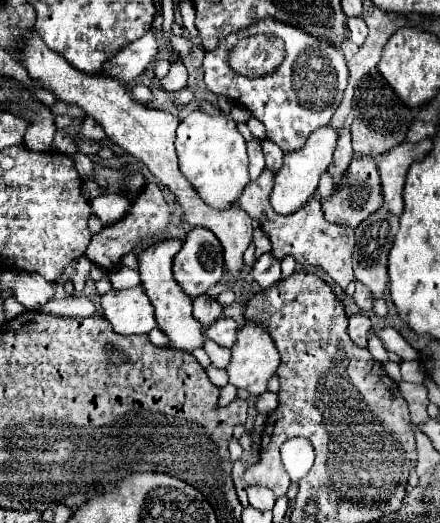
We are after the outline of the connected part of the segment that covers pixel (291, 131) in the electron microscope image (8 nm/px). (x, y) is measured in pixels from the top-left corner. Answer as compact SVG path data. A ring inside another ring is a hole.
M263 19L249 25L247 29L227 35L225 41L221 41L215 51L209 51L205 55L203 69L205 69L207 89L213 91L215 95L225 95L229 101L235 101L237 105L249 109L251 115L265 125L267 137L273 143L277 143L283 149L283 153L289 153L289 149L299 149L305 143L305 137L309 137L309 133L329 123L329 119L333 117L335 109L341 103L343 91L347 87L347 75L349 75L341 47L335 47L329 41L321 41L277 19ZM253 33L273 33L285 41L287 57L281 69L277 69L277 73L269 77L249 79L229 69L227 63L229 49L233 49L233 45L241 37Z

